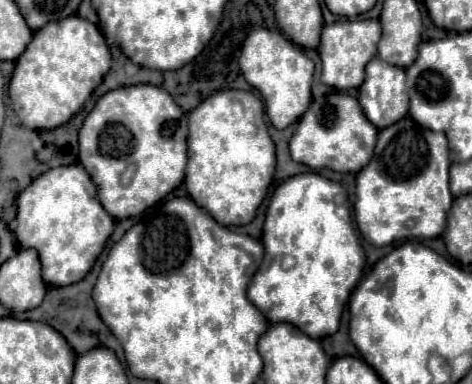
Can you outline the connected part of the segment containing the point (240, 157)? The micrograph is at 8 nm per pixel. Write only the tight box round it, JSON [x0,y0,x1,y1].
[188,90,276,224]

